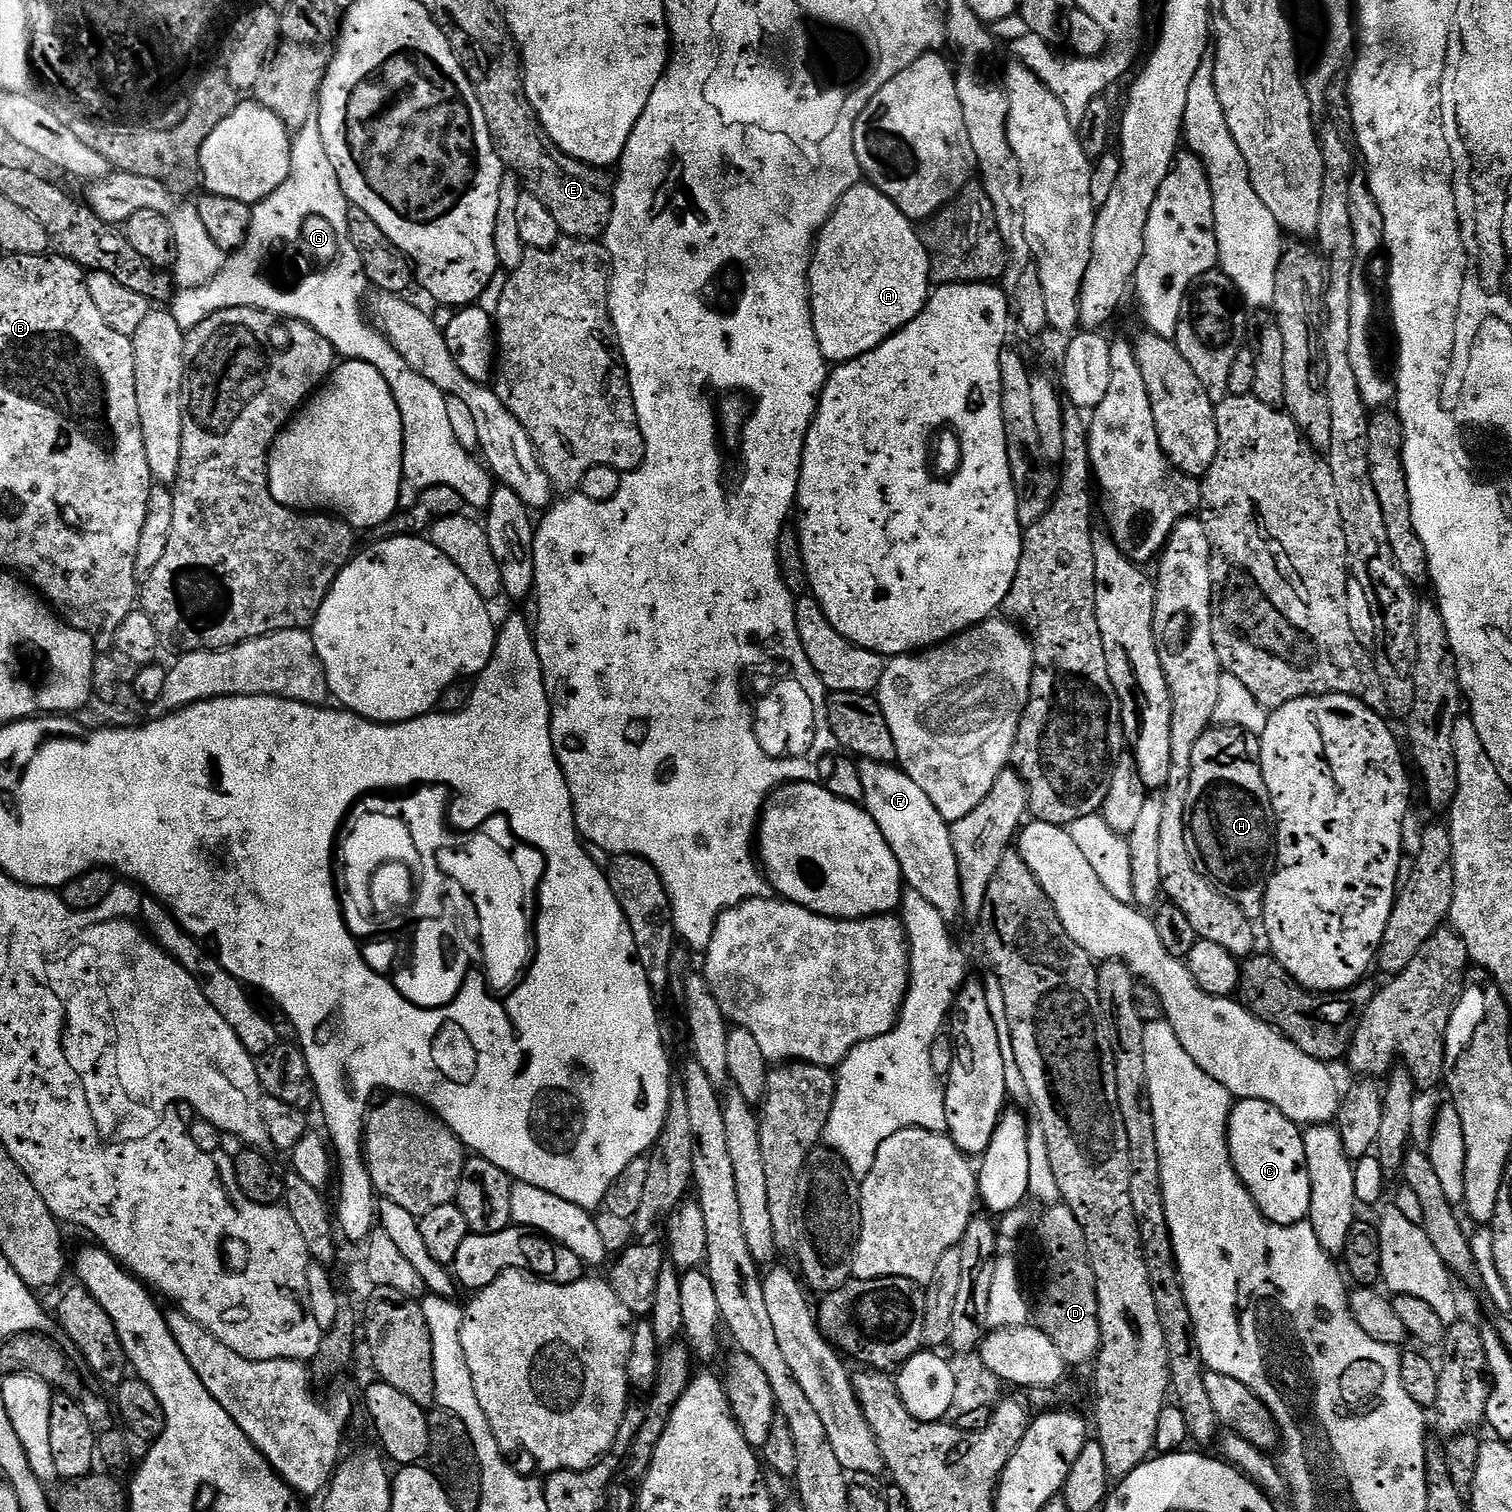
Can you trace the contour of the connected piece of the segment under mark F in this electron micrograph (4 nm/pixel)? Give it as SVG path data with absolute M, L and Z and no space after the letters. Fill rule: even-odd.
M861 759L859 766L862 774L863 807L867 808L869 814L874 818L878 830L882 830L890 850L894 850L900 863L900 872L904 875L905 885L918 890L932 906L943 914L945 920L955 921L955 916L961 915L964 903L958 878L958 858L954 854L949 821L944 820L942 814L938 814L934 802L930 802L930 798L926 798L922 786L918 786L918 782L914 782L914 778L907 776L903 768L896 764L883 764L877 760L866 759Z

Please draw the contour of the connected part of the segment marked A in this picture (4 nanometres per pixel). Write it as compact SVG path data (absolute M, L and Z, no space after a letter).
M861 182L850 190L846 190L846 194L838 202L836 209L832 211L832 216L820 229L820 235L812 250L812 265L808 268L808 297L812 307L812 321L818 338L818 346L822 350L824 359L833 365L845 364L847 360L853 360L874 350L883 340L890 339L899 328L907 326L924 309L924 304L929 298L928 279L930 279L928 252L924 249L924 241L917 225L904 216L902 210L898 210L898 206L894 206L894 202L890 202L890 198L886 198L886 194L882 194L882 190L878 190L872 184Z

